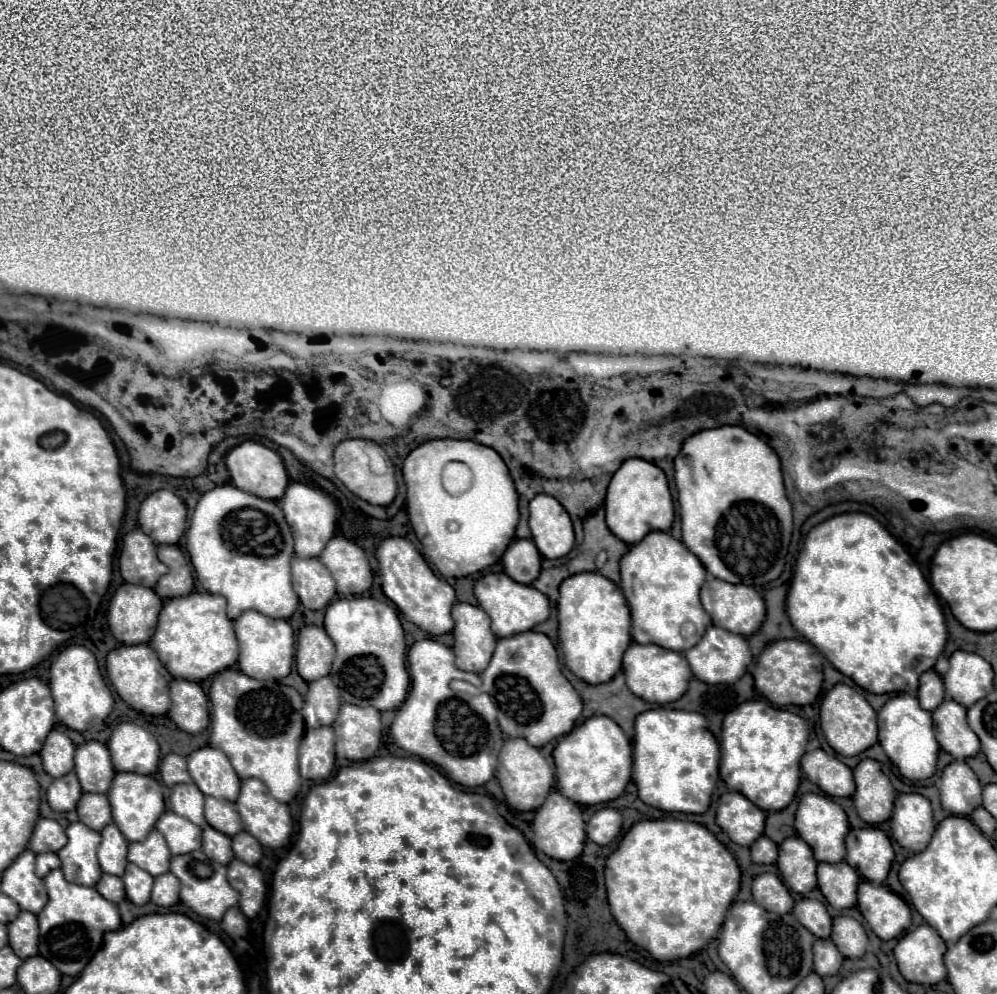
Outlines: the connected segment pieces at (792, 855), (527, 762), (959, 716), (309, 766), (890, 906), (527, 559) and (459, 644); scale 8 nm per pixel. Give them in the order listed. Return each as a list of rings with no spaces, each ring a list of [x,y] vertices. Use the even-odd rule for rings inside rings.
[[[788,837],[778,845],[778,849],[780,849],[780,855],[776,865],[786,885],[800,895],[806,895],[808,891],[812,891],[816,887],[818,863],[810,847],[806,847],[806,843],[802,843],[800,837]]]
[[[506,739],[498,757],[498,769],[496,769],[496,779],[506,795],[506,801],[516,807],[518,811],[534,811],[538,809],[548,791],[552,789],[554,783],[554,773],[550,769],[550,765],[546,763],[546,759],[542,757],[542,753],[532,747],[530,743],[526,743],[526,739]]]
[[[946,697],[938,709],[932,711],[934,731],[940,747],[956,759],[974,757],[980,751],[980,741],[966,723],[966,707]]]
[[[308,729],[300,745],[302,779],[326,779],[334,769],[334,729]]]
[[[862,881],[858,885],[858,911],[868,921],[870,929],[884,941],[898,937],[912,923],[910,907],[904,899],[892,893],[886,885],[872,885]]]
[[[514,539],[502,557],[506,575],[524,585],[530,585],[538,577],[540,563],[542,555],[534,547],[532,539]]]
[[[456,603],[454,617],[454,655],[456,667],[462,671],[482,673],[494,653],[496,637],[490,631],[490,617],[474,605]]]

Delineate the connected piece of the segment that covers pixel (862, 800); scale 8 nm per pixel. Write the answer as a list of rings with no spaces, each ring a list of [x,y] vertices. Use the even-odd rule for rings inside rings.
[[[862,759],[854,769],[854,781],[856,793],[852,799],[858,815],[872,825],[886,821],[892,813],[896,791],[880,763],[874,759]]]

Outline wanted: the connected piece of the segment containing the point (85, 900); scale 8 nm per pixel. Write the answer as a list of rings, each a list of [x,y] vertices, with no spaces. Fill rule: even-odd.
[[[60,869],[50,871],[46,877],[46,889],[48,889],[48,903],[38,915],[40,923],[40,955],[44,959],[50,959],[54,967],[58,967],[64,975],[78,975],[86,963],[94,957],[98,947],[102,945],[102,935],[106,931],[116,931],[120,923],[118,905],[110,903],[108,899],[102,899],[94,887],[68,883]]]

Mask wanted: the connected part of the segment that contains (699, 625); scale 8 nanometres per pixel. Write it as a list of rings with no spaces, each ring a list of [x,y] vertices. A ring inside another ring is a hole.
[[[650,531],[640,543],[632,545],[620,559],[620,575],[622,575],[622,593],[626,595],[630,615],[632,615],[632,639],[636,643],[654,643],[666,647],[670,651],[686,651],[698,643],[704,635],[706,627],[712,625],[710,615],[704,611],[700,603],[700,587],[706,581],[706,569],[692,555],[682,541],[674,539],[666,531]]]

